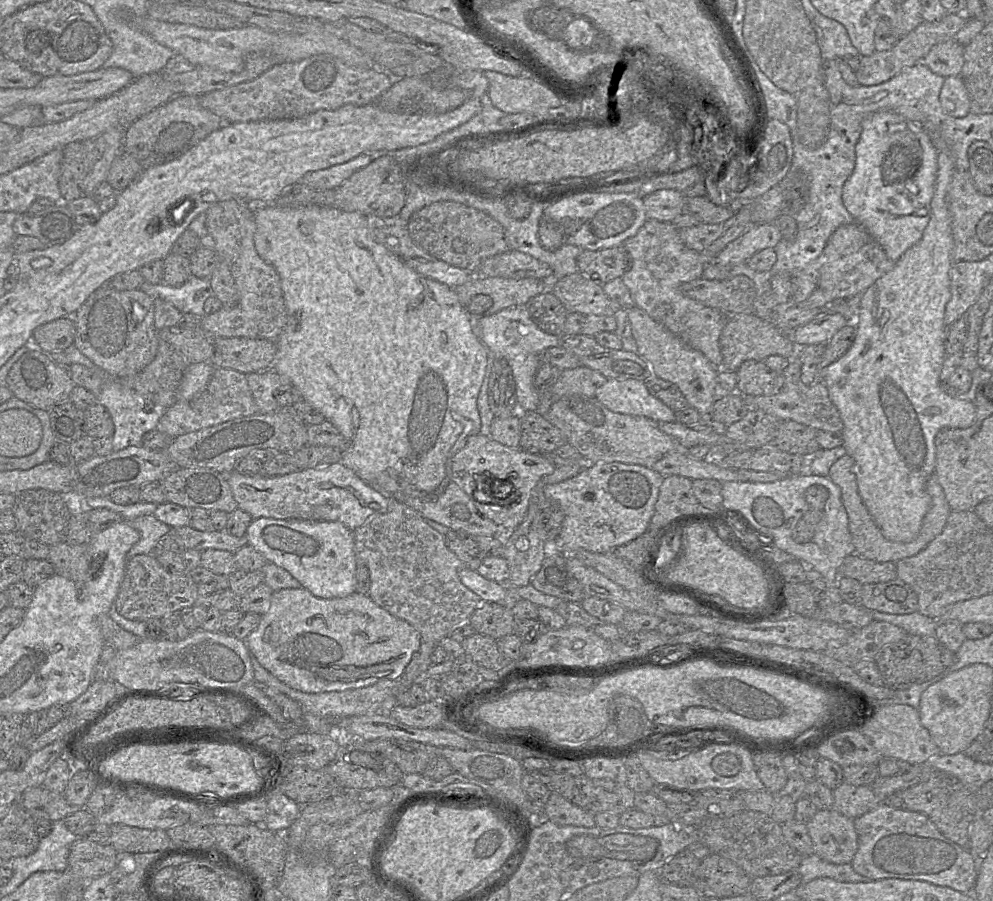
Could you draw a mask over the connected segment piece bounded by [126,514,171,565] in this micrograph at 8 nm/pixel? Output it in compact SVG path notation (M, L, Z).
M153 514L139 516L127 522L139 532L140 537L128 551L126 565L130 559L138 554L153 554L153 548L158 539L171 530L169 525L158 520Z

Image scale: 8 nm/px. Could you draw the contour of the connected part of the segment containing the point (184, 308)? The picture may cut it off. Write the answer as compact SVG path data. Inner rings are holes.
M193 275L181 286L169 286L165 283L144 282L139 288L153 299L162 299L173 304L180 312L205 316L204 303L215 296L210 279Z

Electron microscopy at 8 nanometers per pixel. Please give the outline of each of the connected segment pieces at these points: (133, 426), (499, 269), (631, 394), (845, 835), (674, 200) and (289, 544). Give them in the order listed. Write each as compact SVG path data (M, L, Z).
M109 378L97 396L110 413L114 423L113 451L129 446L142 446L145 433L156 430L167 409L146 411L142 397L131 390L120 378Z
M509 250L484 260L476 273L487 277L544 279L553 273L542 261L518 250Z
M607 381L596 390L595 398L612 412L642 416L655 422L675 422L675 412L652 396L643 381Z
M833 807L818 810L813 818L806 823L808 834L812 840L814 854L833 864L849 864L858 849L858 833L854 819L848 818Z
M662 189L643 198L645 212L648 219L661 222L671 222L682 213L684 196L676 191Z
M258 518L252 520L245 535L268 563L285 569L314 596L343 598L356 592L354 534L341 522Z

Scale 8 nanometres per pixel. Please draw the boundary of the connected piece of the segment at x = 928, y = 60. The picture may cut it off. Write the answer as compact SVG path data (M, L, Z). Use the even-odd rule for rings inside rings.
M954 38L933 46L921 63L943 78L959 76L964 63L963 49Z

